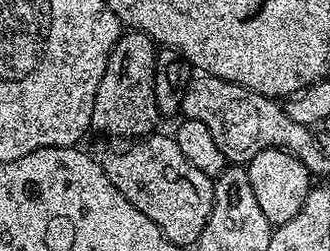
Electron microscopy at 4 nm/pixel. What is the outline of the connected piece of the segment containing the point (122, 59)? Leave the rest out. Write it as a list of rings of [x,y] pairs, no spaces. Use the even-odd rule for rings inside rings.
[[[133,30],[123,33],[121,39],[118,40],[116,46],[113,47],[112,54],[109,55],[108,66],[105,67],[104,77],[100,80],[99,89],[96,90],[96,97],[93,103],[92,118],[90,119],[91,129],[96,133],[100,133],[110,138],[118,140],[126,140],[122,142],[130,142],[133,140],[143,139],[151,135],[155,131],[156,120],[160,118],[160,113],[155,102],[155,58],[157,56],[157,47],[155,41],[152,41],[143,32],[135,32]]]

